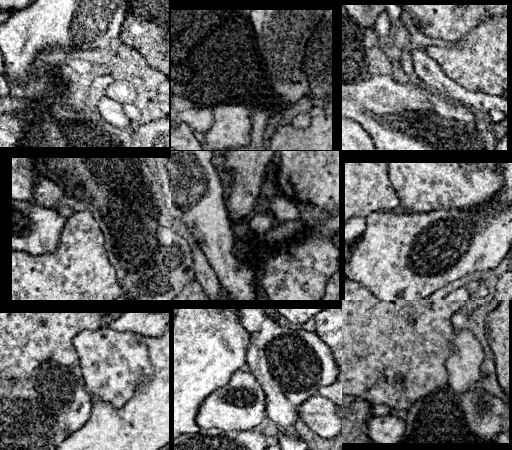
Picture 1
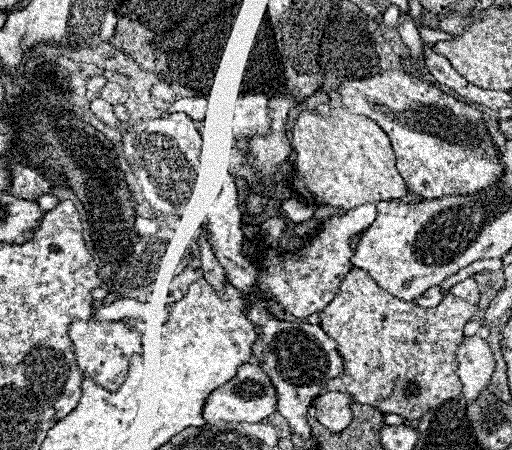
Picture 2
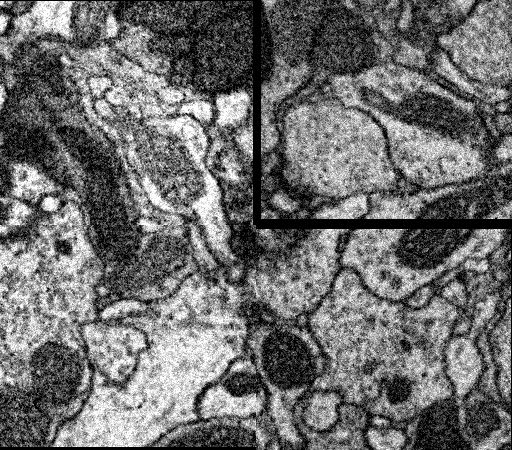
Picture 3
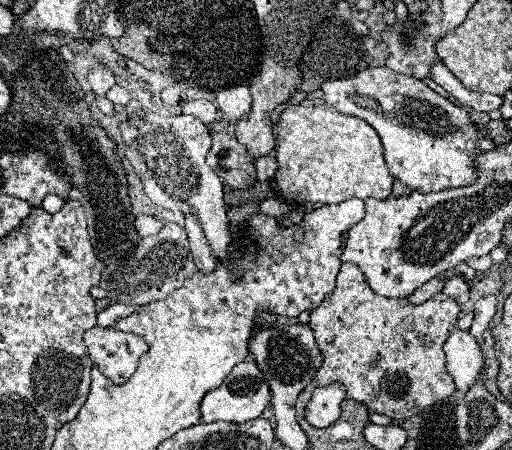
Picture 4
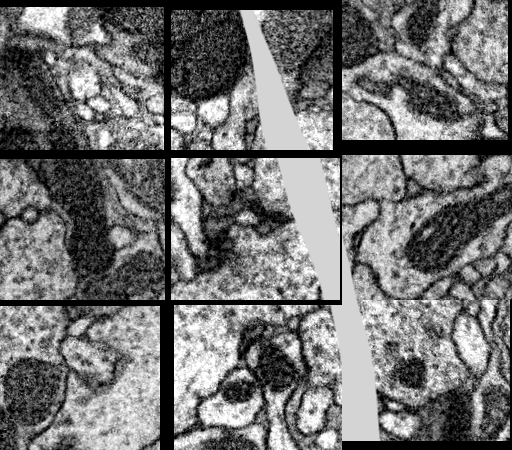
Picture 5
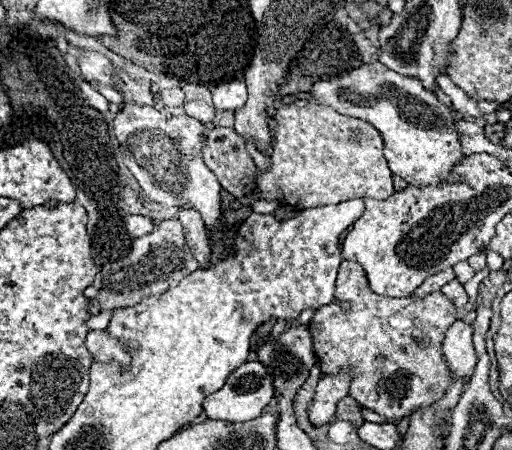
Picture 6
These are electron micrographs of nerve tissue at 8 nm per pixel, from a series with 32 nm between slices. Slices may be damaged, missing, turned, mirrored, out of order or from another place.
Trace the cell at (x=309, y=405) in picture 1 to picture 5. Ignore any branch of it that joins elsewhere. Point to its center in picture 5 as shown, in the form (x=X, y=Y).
(x=312, y=417)

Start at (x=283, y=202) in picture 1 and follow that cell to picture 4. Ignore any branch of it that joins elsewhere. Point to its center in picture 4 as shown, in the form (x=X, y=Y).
(x=276, y=207)

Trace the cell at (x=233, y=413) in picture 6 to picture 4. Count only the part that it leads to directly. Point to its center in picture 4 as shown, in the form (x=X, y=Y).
(x=244, y=397)

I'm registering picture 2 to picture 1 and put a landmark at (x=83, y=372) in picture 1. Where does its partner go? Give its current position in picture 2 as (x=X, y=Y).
(x=76, y=358)

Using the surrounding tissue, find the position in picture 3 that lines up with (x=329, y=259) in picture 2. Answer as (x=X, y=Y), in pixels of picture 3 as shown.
(x=318, y=260)

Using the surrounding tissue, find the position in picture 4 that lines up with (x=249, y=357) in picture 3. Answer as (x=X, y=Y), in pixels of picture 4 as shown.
(x=249, y=360)

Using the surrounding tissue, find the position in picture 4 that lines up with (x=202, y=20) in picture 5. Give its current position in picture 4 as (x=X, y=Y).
(x=213, y=10)

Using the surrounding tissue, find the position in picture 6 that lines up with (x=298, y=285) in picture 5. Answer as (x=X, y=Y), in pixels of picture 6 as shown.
(x=315, y=275)

